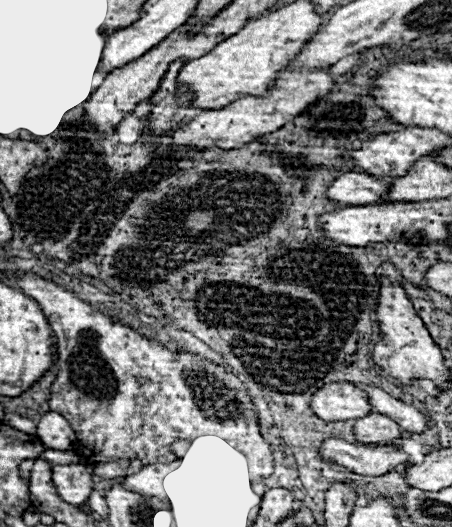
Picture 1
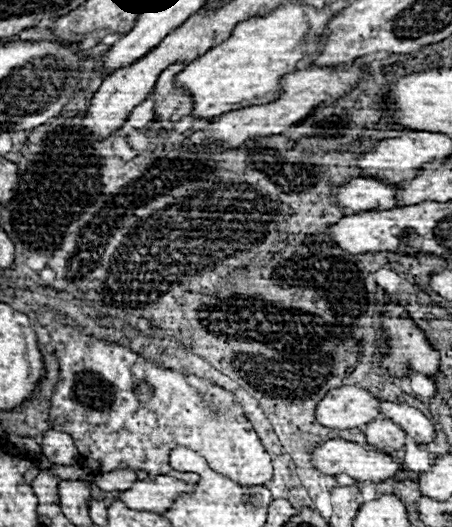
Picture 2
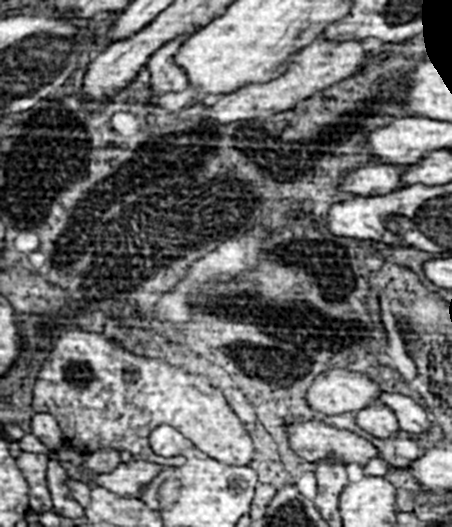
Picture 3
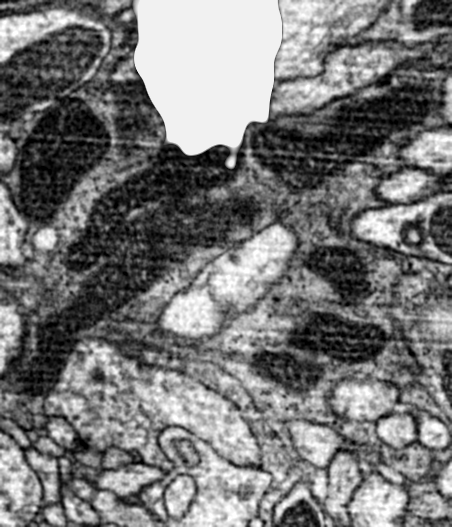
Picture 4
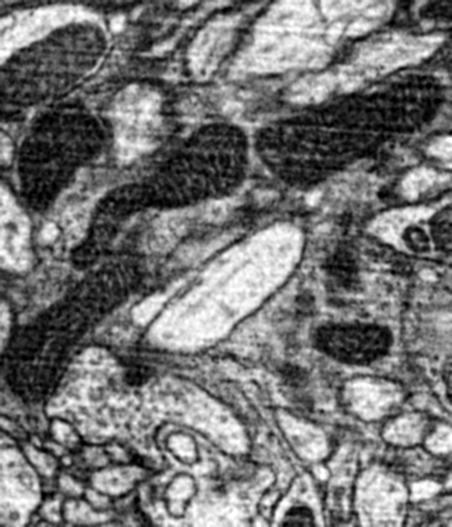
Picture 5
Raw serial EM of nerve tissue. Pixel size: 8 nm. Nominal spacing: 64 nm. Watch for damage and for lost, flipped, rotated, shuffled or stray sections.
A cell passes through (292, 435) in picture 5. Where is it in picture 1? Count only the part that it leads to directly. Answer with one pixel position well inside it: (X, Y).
(362, 461)

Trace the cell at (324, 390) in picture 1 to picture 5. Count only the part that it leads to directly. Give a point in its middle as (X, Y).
(369, 399)

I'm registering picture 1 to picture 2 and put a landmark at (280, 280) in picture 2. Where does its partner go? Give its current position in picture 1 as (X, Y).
(283, 271)

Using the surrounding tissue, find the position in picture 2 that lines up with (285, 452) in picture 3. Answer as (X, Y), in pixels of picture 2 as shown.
(300, 468)

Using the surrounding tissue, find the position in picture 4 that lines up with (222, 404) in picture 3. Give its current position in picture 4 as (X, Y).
(235, 409)

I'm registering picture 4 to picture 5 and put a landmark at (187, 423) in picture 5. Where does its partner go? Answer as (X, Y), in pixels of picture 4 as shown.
(187, 423)

